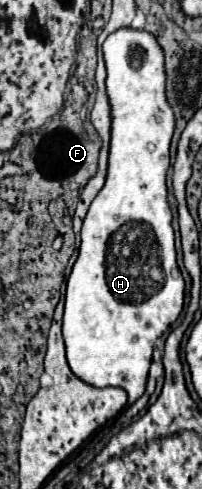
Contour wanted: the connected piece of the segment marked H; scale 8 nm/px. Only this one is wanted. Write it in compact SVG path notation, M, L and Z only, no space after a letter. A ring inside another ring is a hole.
M118 29L112 35L106 37L102 45L102 55L106 61L106 93L110 101L110 151L108 151L108 171L106 171L106 183L102 191L96 195L92 201L88 215L82 223L82 245L78 249L78 259L72 267L72 273L66 281L66 303L64 303L64 343L66 343L66 361L72 369L72 373L82 379L88 385L94 387L122 387L128 393L128 405L132 405L136 399L144 395L146 389L146 379L148 379L148 369L152 361L152 349L154 341L178 319L182 307L184 307L184 279L180 275L180 269L176 265L176 251L174 251L174 229L172 229L172 211L168 207L168 191L166 191L166 171L170 167L170 141L174 133L174 113L170 105L166 103L166 73L164 73L164 53L156 41L154 35L146 31L134 31L134 29Z

